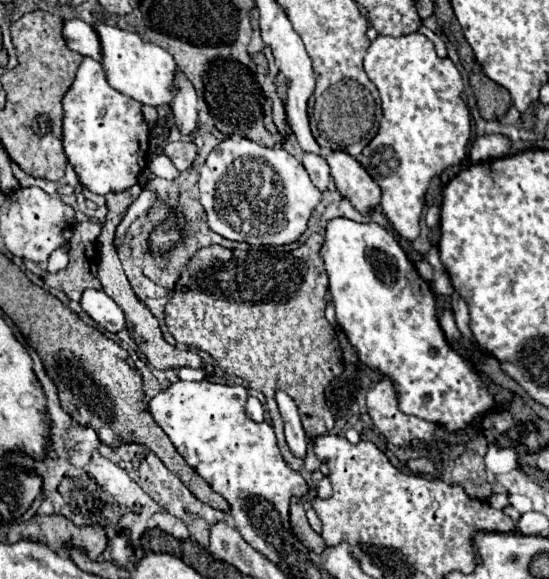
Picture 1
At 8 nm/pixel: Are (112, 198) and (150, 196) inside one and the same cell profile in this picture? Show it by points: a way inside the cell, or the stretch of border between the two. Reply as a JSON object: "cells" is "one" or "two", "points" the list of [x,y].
{"cells":"two","points":[[118,221],[124,218],[126,212],[130,209],[130,206],[136,201],[136,198],[138,198],[138,196],[142,193],[143,189]]}

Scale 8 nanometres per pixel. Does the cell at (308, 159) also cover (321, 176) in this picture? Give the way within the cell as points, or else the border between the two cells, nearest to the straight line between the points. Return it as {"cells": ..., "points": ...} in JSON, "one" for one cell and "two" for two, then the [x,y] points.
{"cells":"one","points":[[322,172]]}

